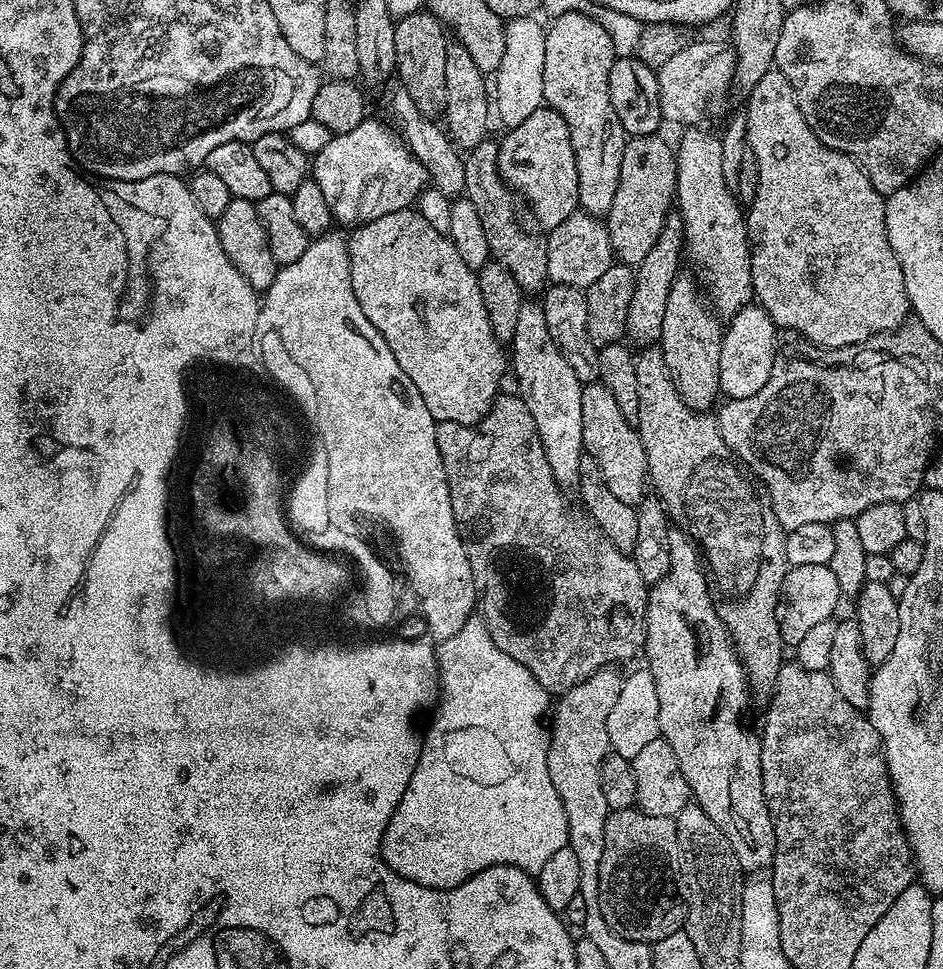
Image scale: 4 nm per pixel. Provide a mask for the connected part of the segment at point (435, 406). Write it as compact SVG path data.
M403 208L394 214L382 214L382 218L368 220L353 232L356 233L352 237L349 235L346 240L350 258L350 282L354 290L354 298L358 298L358 306L362 306L362 314L366 314L366 318L374 322L374 330L378 330L378 334L386 338L386 346L390 346L390 354L398 358L398 366L406 370L406 378L410 378L410 382L418 386L418 394L422 394L422 402L426 402L426 410L430 410L430 414L437 422L445 420L473 426L479 424L481 418L492 409L492 404L501 391L500 379L503 378L504 372L506 376L506 348L490 326L490 314L486 314L486 302L482 298L479 275L473 268L466 266L466 262L462 262L456 244L448 239L445 233L434 230L434 226L430 226L430 222L426 222L426 218L422 218L421 213L412 208Z

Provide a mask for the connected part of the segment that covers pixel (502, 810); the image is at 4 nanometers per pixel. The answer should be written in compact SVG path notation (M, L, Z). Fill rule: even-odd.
M479 614L471 616L458 634L439 641L436 670L440 705L428 733L423 733L420 757L406 794L402 794L402 802L398 802L380 839L384 864L394 874L427 888L457 888L474 874L499 864L539 874L557 850L568 847L566 810L554 782L550 782L548 769L550 736L545 720L550 693L522 662L514 662L510 654L502 654L494 646L494 638L490 638Z

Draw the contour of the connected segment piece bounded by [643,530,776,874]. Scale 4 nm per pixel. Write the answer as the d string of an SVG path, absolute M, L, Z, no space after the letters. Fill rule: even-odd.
M683 530L669 531L668 537L670 538L670 570L659 582L649 587L646 618L644 619L643 655L645 657L648 656L646 671L654 678L656 689L658 690L660 736L670 746L670 750L674 750L674 758L678 758L678 766L682 770L682 774L688 783L688 791L691 799L699 804L701 810L710 818L710 822L714 822L714 826L718 826L718 830L722 830L722 834L728 839L730 846L734 850L734 854L738 858L741 869L743 869L745 873L756 874L759 873L756 872L759 868L767 869L769 865L771 865L774 854L776 853L776 835L774 834L774 826L770 818L768 803L763 794L760 740L757 739L755 735L752 737L751 734L744 729L744 711L748 708L748 696L750 697L748 674L744 670L744 663L740 661L740 655L736 652L736 645L733 644L732 638L726 630L726 626L720 621L720 615L716 612L710 580L706 575L706 568L702 563L702 556L698 551L697 545L693 542L688 533Z

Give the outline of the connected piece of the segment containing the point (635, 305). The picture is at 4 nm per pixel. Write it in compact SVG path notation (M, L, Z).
M673 210L669 212L662 226L662 234L658 234L658 242L654 242L650 254L646 254L646 258L642 258L642 262L635 265L636 285L626 318L626 336L629 341L637 340L640 346L652 346L659 341L662 318L666 318L666 298L670 298L670 286L674 286L674 278L681 275L680 256L682 260L685 252L684 220L679 211Z

